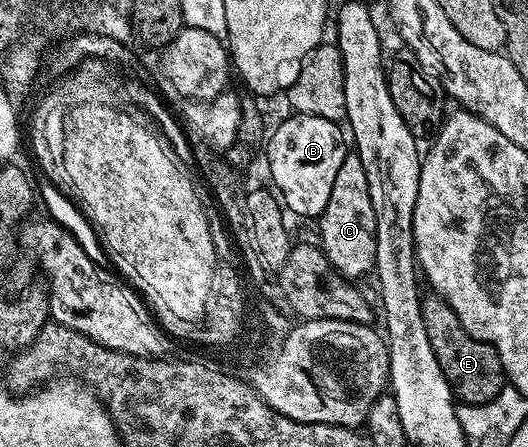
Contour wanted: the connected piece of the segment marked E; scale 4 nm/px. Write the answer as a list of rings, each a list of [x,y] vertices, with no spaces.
[[[432,292],[421,301],[422,324],[426,324],[426,336],[430,336],[430,348],[434,348],[434,356],[438,356],[438,368],[442,368],[442,376],[450,384],[455,401],[466,404],[486,404],[502,392],[506,385],[506,375],[502,368],[502,360],[496,349],[466,332],[462,328],[462,320],[454,316],[454,310],[442,300],[439,294]]]

